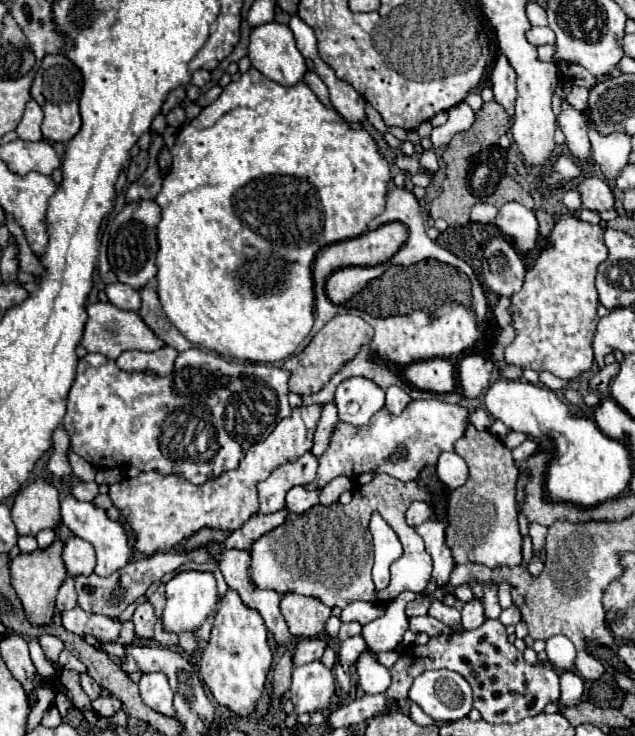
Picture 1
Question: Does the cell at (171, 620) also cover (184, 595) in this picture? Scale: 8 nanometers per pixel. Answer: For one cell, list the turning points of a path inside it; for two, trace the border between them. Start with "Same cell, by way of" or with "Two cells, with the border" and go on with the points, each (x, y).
Same cell, by way of (183, 608)

